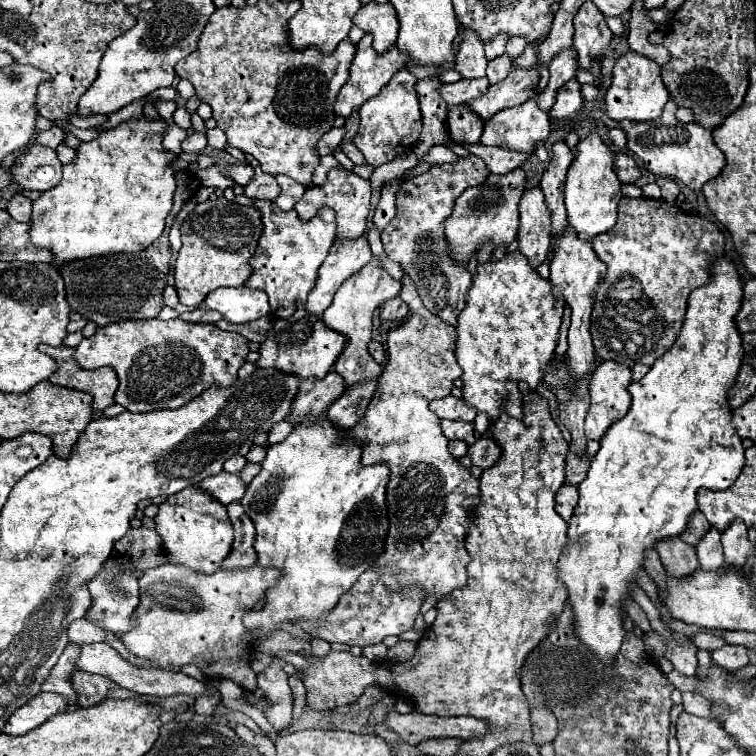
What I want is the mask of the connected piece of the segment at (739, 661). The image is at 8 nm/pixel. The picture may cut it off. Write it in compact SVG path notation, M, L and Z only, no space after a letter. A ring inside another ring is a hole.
M725 645L725 647L717 649L717 651L713 651L711 657L719 667L723 667L723 669L727 669L731 673L749 663L747 661L747 649L741 647L741 645Z

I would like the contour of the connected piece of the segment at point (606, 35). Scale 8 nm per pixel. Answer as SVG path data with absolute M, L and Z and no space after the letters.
M585 1L579 7L573 25L575 25L573 47L579 55L579 67L587 69L593 61L601 61L613 33L605 23L603 13L593 5L593 1Z

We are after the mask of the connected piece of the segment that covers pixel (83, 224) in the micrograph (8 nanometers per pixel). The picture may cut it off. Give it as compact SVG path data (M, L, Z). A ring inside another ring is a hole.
M141 117L107 129L89 143L81 143L77 147L77 157L69 165L63 165L61 183L45 191L33 203L29 239L35 247L43 247L53 253L51 263L57 269L75 261L83 261L87 257L139 253L147 249L157 237L161 237L175 191L175 177L173 169L169 167L175 155L165 151L161 145L161 135L165 129L167 123L163 119Z

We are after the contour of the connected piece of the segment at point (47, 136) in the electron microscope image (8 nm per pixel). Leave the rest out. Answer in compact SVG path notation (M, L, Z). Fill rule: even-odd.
M51 127L51 129L45 129L45 131L39 131L37 133L37 139L35 139L37 143L41 143L41 145L45 145L45 147L57 147L61 141L63 141L63 131L59 129L59 127Z

